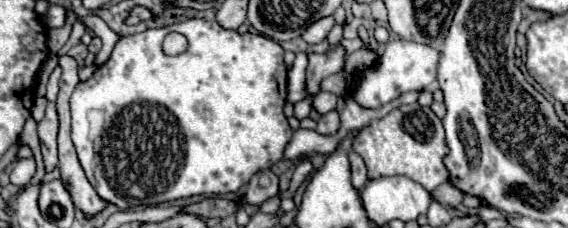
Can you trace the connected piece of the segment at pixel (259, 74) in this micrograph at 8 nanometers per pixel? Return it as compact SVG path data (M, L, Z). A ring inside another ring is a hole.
M188 19L184 23L160 27L160 29L148 29L138 35L122 37L110 59L96 67L94 75L88 81L80 81L70 97L70 109L72 109L72 143L76 147L78 159L82 169L86 171L88 181L96 189L96 193L108 201L118 205L120 209L128 209L134 205L160 205L174 199L184 197L196 197L196 195L224 195L224 193L236 193L240 191L250 177L260 169L270 169L276 161L282 159L284 147L292 137L292 129L282 113L282 107L286 103L286 65L284 65L284 49L264 37L264 35L252 35L252 33L238 33L220 29L216 21L204 21L204 19ZM168 33L182 33L188 39L188 49L176 57L168 57L162 51L162 39Z

